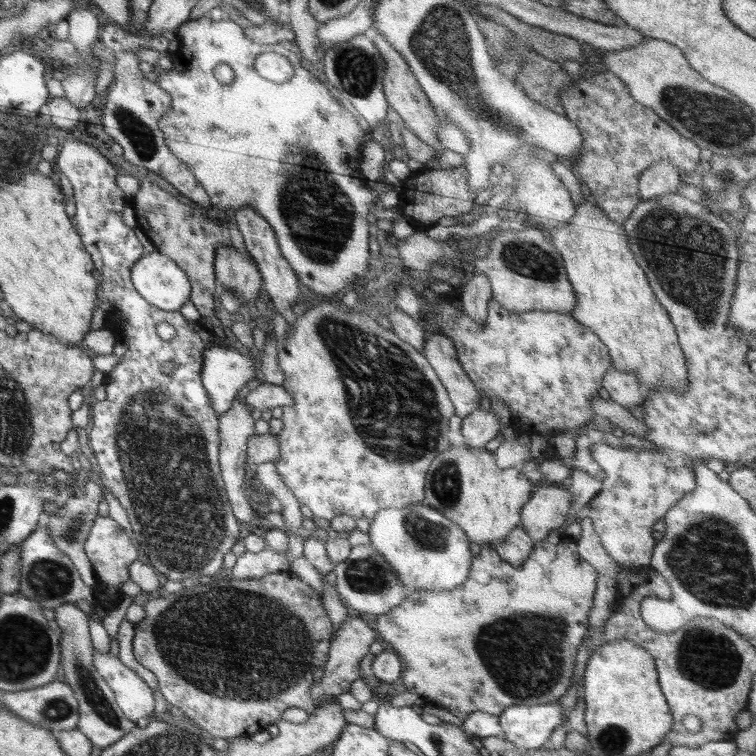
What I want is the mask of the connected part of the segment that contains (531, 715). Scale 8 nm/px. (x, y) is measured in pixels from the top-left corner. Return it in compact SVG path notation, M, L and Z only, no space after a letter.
M559 702L538 706L509 706L499 716L505 739L516 747L542 749L557 726L563 723Z

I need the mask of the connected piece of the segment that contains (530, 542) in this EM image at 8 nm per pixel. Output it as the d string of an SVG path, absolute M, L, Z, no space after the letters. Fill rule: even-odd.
M518 526L511 530L506 538L496 543L494 549L502 557L502 561L516 567L522 565L522 562L526 562L535 543L536 540L526 532L526 529Z

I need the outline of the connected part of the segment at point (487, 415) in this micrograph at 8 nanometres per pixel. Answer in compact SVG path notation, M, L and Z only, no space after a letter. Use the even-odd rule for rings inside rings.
M480 405L472 415L463 419L460 428L464 444L470 448L484 449L492 438L499 436L499 432L499 419L491 409L484 411L480 409Z

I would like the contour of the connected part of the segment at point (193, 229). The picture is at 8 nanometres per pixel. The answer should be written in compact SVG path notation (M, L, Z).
M140 177L139 191L129 199L129 202L134 207L136 220L139 222L137 226L151 240L151 244L186 273L188 281L192 284L190 302L194 304L200 317L213 320L216 289L215 254L221 244L231 246L228 227L208 221L199 210L189 206L188 203L179 202L176 197L143 177Z

